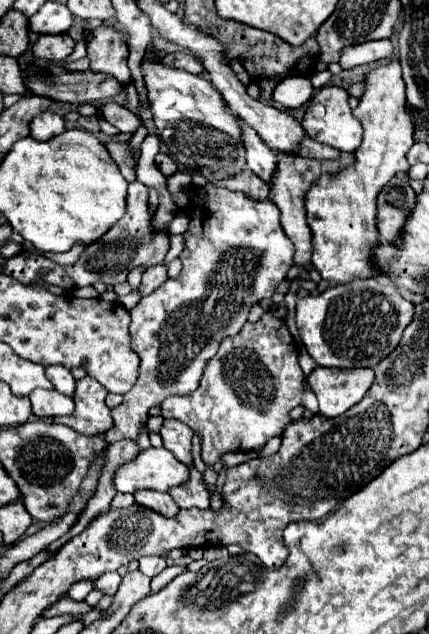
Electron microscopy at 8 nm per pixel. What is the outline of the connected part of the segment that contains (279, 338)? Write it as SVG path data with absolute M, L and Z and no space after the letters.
M265 312L259 322L247 322L237 336L231 336L223 340L225 344L225 378L223 364L219 356L211 359L207 364L199 388L187 396L169 396L161 404L161 416L163 418L175 418L181 422L187 422L187 426L197 432L203 440L203 460L207 466L213 466L223 454L227 452L251 452L259 446L263 446L269 438L281 434L285 426L289 424L289 410L304 406L311 412L318 412L318 401L315 393L303 386L305 374L297 362L297 350L293 344L293 336L287 330L287 324L283 318L273 316L271 312Z

